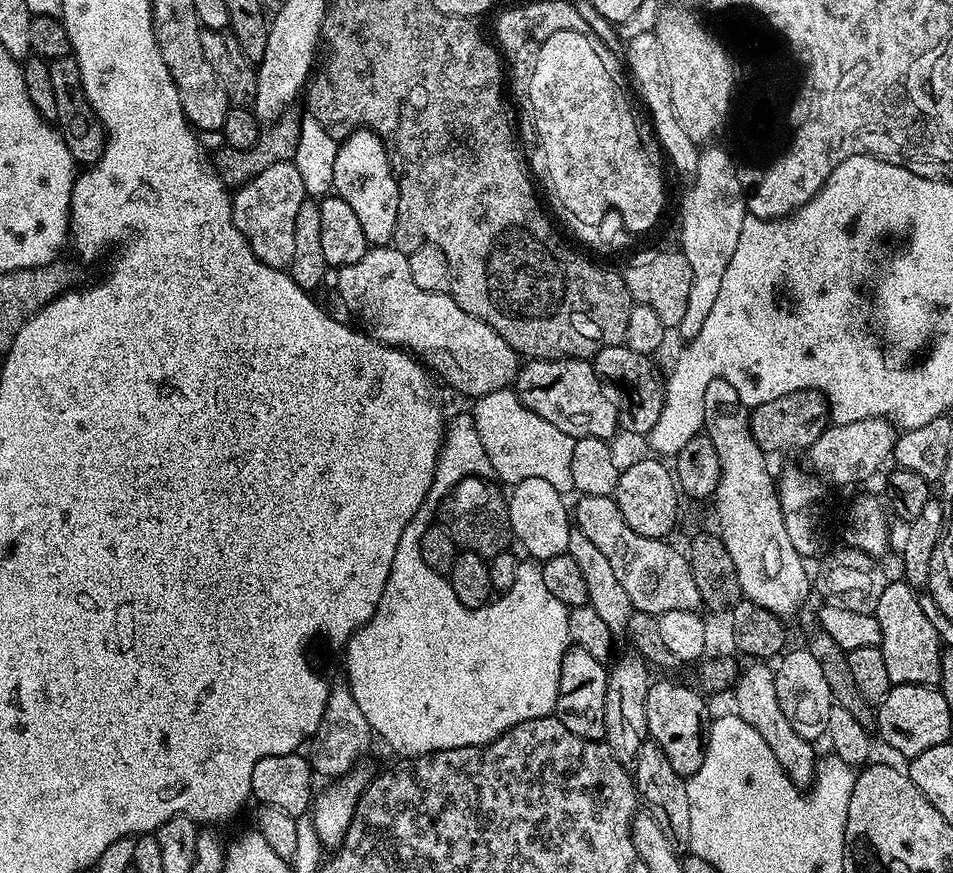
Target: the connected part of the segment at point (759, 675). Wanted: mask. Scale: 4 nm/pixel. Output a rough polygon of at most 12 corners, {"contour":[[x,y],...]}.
{"contour":[[764,662],[743,665],[734,685],[735,715],[762,734],[796,785],[818,767],[778,706],[776,678]]}

